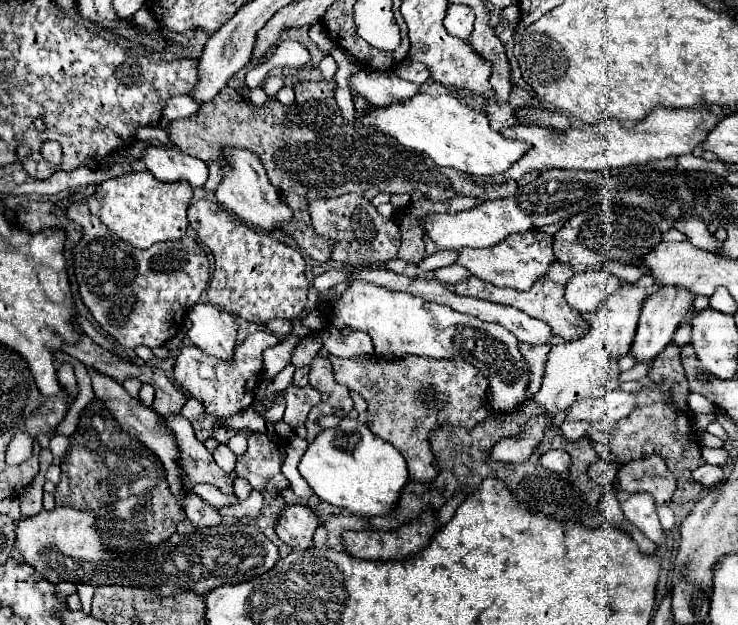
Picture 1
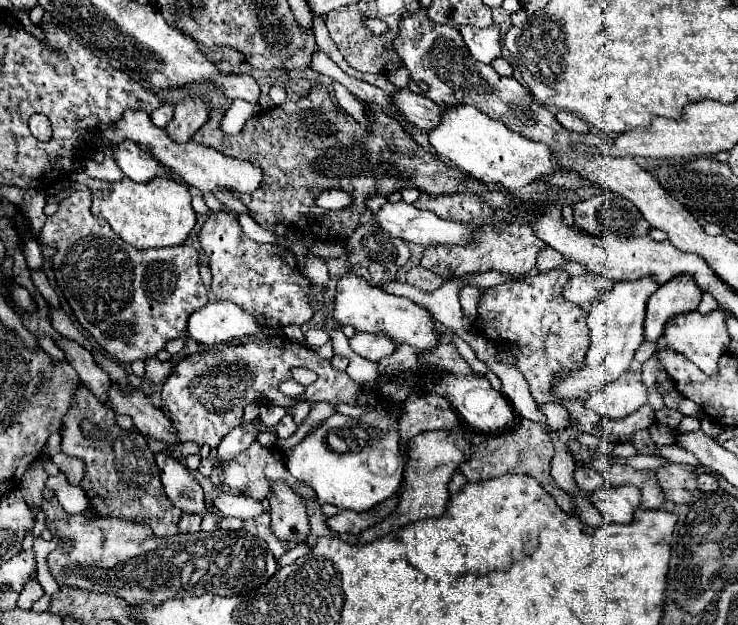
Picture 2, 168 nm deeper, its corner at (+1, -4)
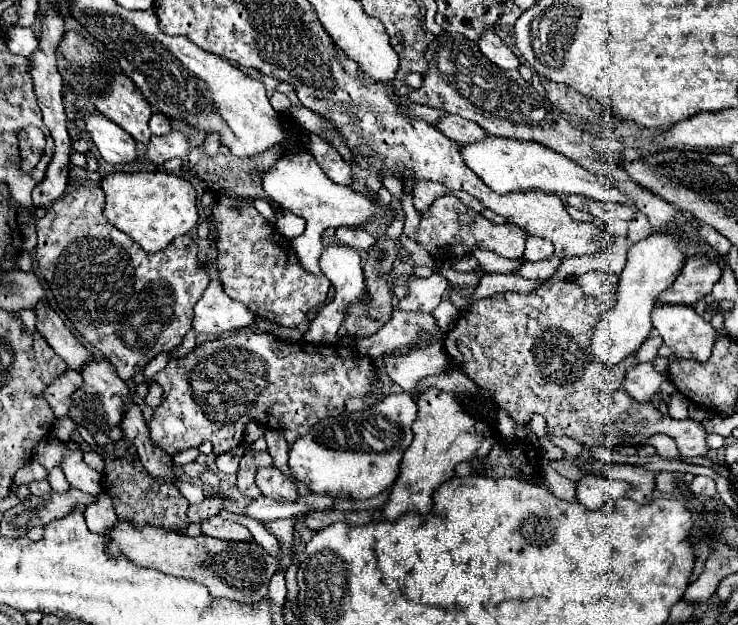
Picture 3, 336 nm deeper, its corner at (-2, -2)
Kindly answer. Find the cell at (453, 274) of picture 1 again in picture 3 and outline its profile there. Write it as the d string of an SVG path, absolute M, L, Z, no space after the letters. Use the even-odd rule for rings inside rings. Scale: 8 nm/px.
M550 256L546 260L540 260L540 262L530 262L530 260L524 260L524 264L518 268L518 274L522 278L540 278L540 280L546 280L550 278L560 266L560 260L556 256Z

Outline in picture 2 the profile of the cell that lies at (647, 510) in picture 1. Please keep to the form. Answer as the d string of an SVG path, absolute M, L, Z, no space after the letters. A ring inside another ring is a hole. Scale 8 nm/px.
M609 486L591 496L597 510L617 524L631 524L641 504L641 492L635 486Z

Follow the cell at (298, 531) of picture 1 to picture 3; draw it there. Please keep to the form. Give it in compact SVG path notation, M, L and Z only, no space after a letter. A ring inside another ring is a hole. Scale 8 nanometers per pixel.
M276 466L260 468L256 472L256 484L264 496L274 500L296 500L300 496L294 480L282 474Z

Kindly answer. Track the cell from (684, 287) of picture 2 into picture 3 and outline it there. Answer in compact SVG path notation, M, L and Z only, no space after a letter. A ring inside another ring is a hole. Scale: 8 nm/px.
M708 254L690 256L682 272L674 280L674 284L658 296L658 302L694 306L712 290L712 286L720 280L720 276L722 276L722 266L718 258Z

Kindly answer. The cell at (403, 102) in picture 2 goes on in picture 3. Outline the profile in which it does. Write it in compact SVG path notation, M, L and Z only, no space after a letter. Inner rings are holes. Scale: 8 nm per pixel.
M446 114L438 124L436 128L446 134L450 140L458 142L458 144L472 144L472 142L480 142L480 140L486 140L488 138L488 132L484 132L478 124L474 122L468 122L456 114Z

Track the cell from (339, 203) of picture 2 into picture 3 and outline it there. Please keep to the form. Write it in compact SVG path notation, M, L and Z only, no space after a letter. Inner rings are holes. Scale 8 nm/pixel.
M310 152L288 154L288 156L282 156L280 160L276 160L276 164L272 168L262 172L262 188L274 204L278 204L280 208L290 210L296 216L302 216L306 220L306 224L308 224L306 232L302 236L294 238L292 246L296 250L296 256L298 256L302 268L312 274L320 274L320 268L318 268L320 258L318 256L324 248L322 243L324 230L328 230L330 226L366 224L370 218L376 218L376 216L386 216L388 220L396 218L394 210L390 210L390 208L384 210L378 204L370 202L368 198L360 196L358 192L352 192L348 186L334 184L322 172L322 168L316 164L316 160L312 158Z

